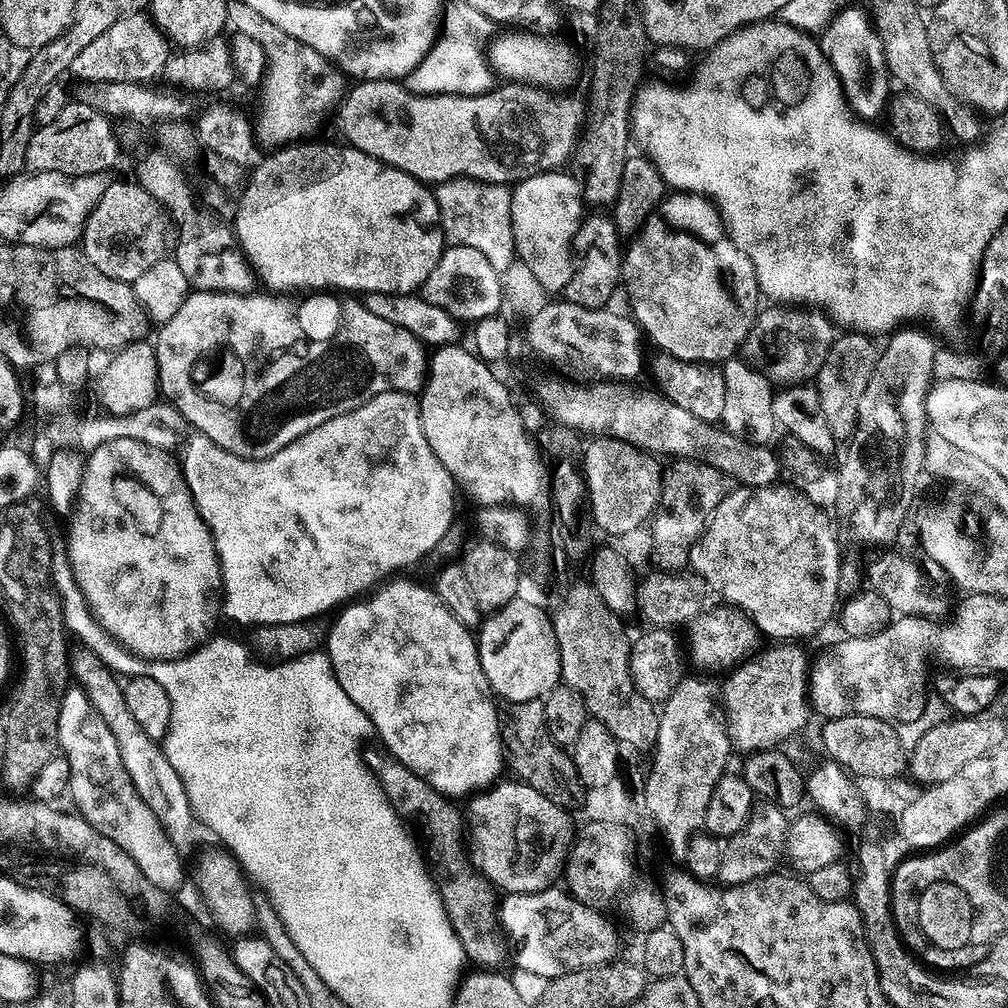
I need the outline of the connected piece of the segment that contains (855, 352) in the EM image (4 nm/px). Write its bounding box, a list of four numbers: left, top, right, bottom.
[814,331,878,442]

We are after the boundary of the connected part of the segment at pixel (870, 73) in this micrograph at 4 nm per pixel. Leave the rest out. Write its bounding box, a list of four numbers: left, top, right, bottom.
[818,6,890,122]

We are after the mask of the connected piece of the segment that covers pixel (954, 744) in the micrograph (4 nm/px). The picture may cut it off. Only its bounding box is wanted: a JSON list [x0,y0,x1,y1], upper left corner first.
[908,717,998,785]

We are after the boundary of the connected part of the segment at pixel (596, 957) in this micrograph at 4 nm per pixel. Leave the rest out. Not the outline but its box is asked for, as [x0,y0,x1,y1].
[496,886,618,980]

